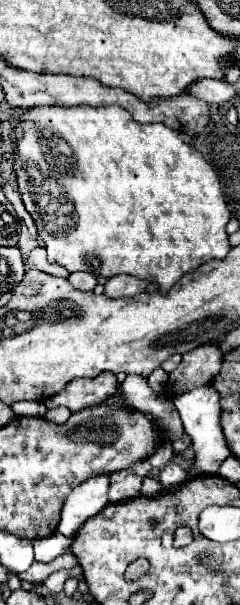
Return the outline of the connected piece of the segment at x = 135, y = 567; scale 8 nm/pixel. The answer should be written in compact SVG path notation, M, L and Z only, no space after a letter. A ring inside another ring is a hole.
M137 559L127 567L127 573L124 577L127 581L137 581L149 571L149 561L147 559Z

